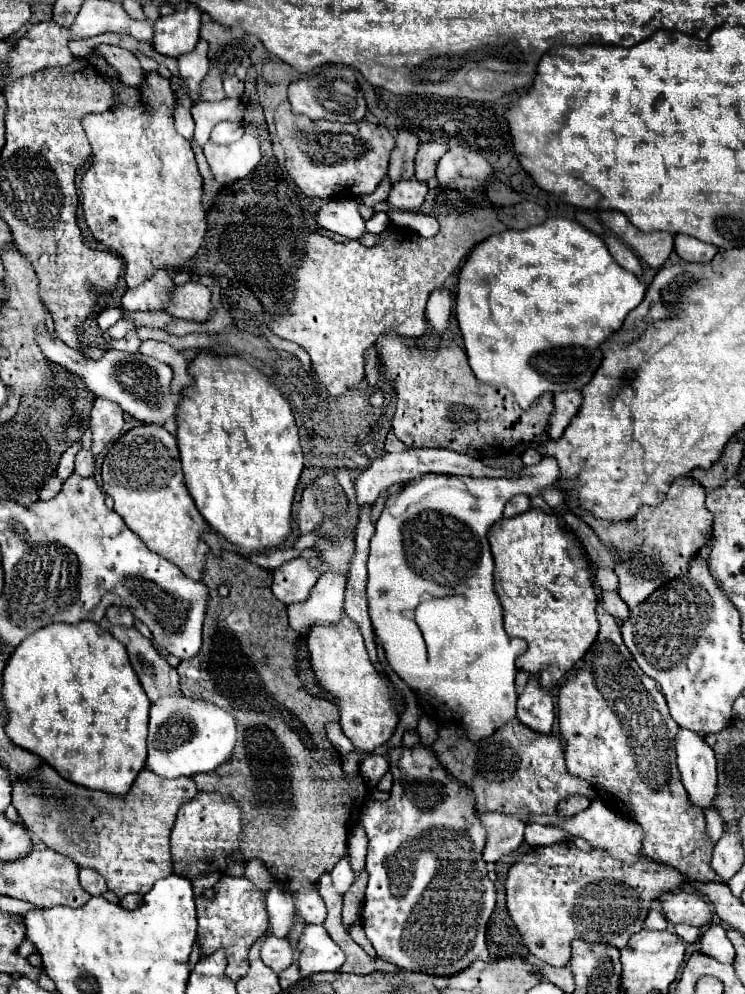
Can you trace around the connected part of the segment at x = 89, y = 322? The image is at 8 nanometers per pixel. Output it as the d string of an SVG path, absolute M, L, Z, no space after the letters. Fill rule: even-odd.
M92 313L90 319L86 319L86 323L84 323L84 335L80 337L80 341L84 345L88 345L88 347L108 347L106 339L102 337L102 331L100 331L100 327L96 323L96 315L98 313Z

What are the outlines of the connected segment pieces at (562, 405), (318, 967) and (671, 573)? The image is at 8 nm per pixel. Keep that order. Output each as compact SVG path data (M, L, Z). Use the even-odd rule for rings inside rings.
M580 391L554 393L554 411L552 411L552 419L550 419L548 427L546 427L546 433L552 439L558 439L562 435L562 431L566 429L570 419L576 415L580 403L582 403Z
M306 925L300 935L298 969L302 977L318 971L338 971L346 961L344 951L330 939L324 925Z
M678 477L672 481L670 491L660 505L642 507L636 519L628 523L600 521L590 513L580 511L576 499L568 501L568 507L594 529L604 545L616 549L620 561L616 567L616 575L620 579L618 593L622 595L622 601L634 609L660 585L684 575L688 571L690 557L704 547L706 535L712 527L712 513L706 509L704 497L704 487L698 481L692 477Z

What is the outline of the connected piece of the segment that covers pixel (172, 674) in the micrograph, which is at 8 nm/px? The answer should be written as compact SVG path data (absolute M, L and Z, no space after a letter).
M110 627L108 629L122 645L126 645L130 663L150 699L150 703L156 703L156 699L164 695L180 695L180 679L174 667L164 661L164 657L154 649L152 641L146 639L138 629L134 627Z

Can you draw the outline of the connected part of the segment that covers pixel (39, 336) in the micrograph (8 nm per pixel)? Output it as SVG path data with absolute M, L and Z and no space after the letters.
M46 325L36 327L36 343L40 351L46 355L46 359L76 373L96 397L106 397L118 403L120 407L124 407L126 413L130 413L138 421L164 425L168 417L174 417L178 395L170 393L170 381L174 373L166 363L160 363L152 357L144 357L140 353L122 353L114 349L106 351L106 355L100 361L94 361L94 359L84 357L76 349L68 347L54 333L50 333Z

